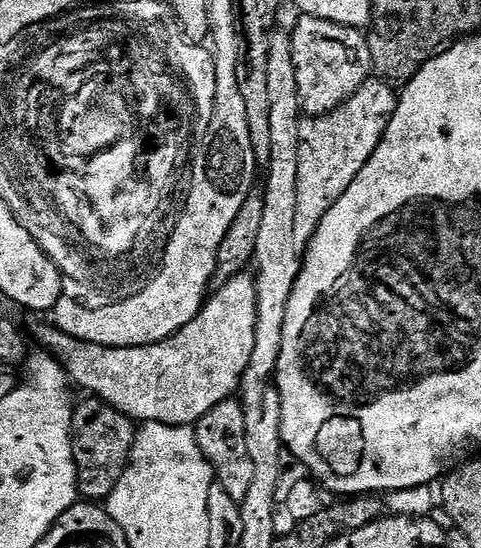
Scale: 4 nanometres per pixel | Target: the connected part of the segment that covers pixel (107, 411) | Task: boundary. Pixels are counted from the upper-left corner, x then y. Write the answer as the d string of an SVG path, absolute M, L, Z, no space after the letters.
M94 396L84 397L84 402L74 407L71 415L71 443L73 444L73 456L75 465L79 467L79 493L87 500L106 500L117 488L121 480L124 468L131 458L131 449L135 443L137 426L132 419L127 418L117 408L106 406Z

